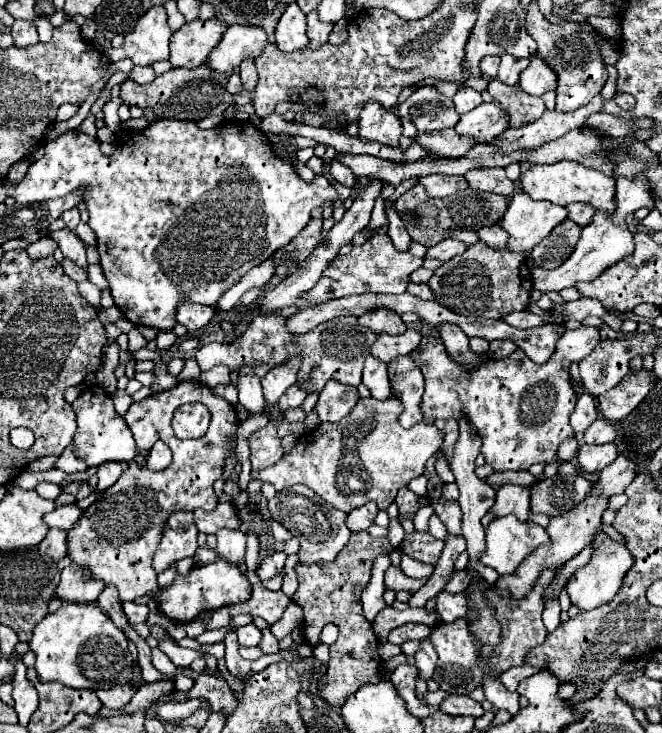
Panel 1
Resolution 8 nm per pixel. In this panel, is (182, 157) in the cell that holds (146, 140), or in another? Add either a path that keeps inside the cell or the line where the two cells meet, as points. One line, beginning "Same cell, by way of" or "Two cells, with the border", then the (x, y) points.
Same cell, by way of (164, 147)

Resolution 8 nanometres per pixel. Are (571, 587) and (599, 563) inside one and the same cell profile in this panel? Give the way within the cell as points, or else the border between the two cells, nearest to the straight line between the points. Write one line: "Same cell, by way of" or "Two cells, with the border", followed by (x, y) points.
Same cell, by way of (572, 587)

